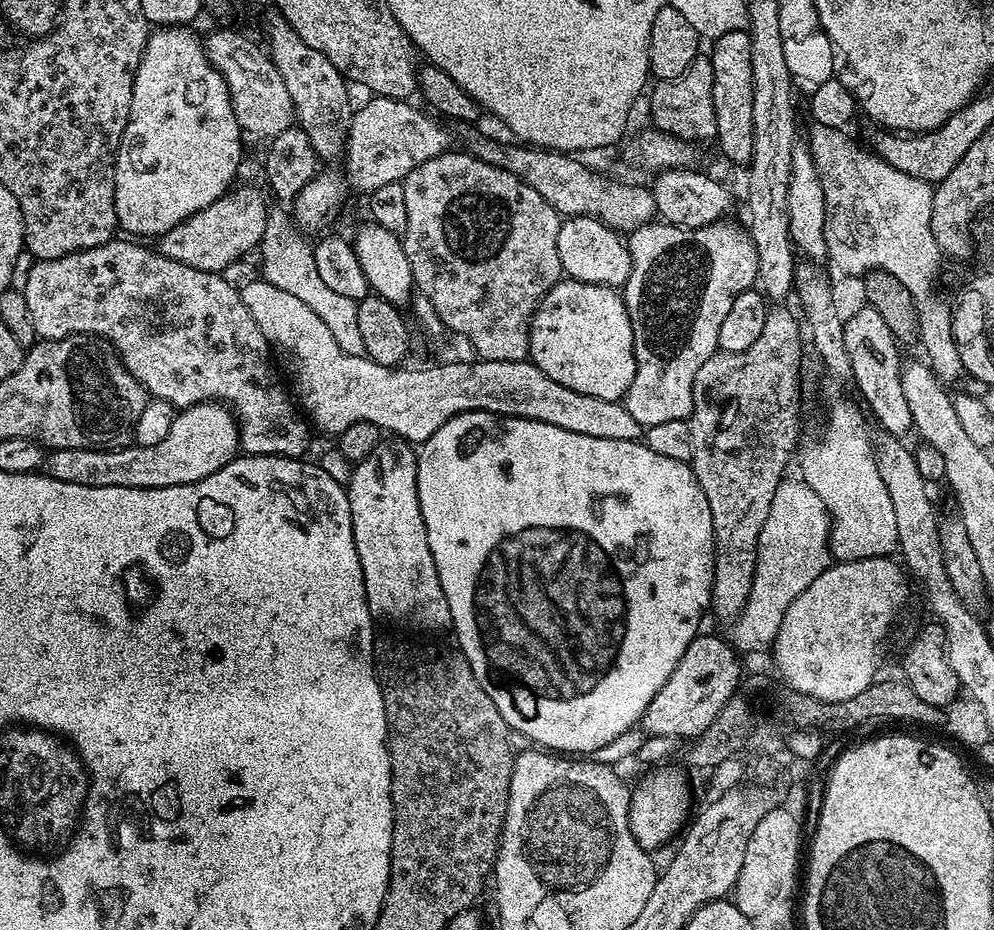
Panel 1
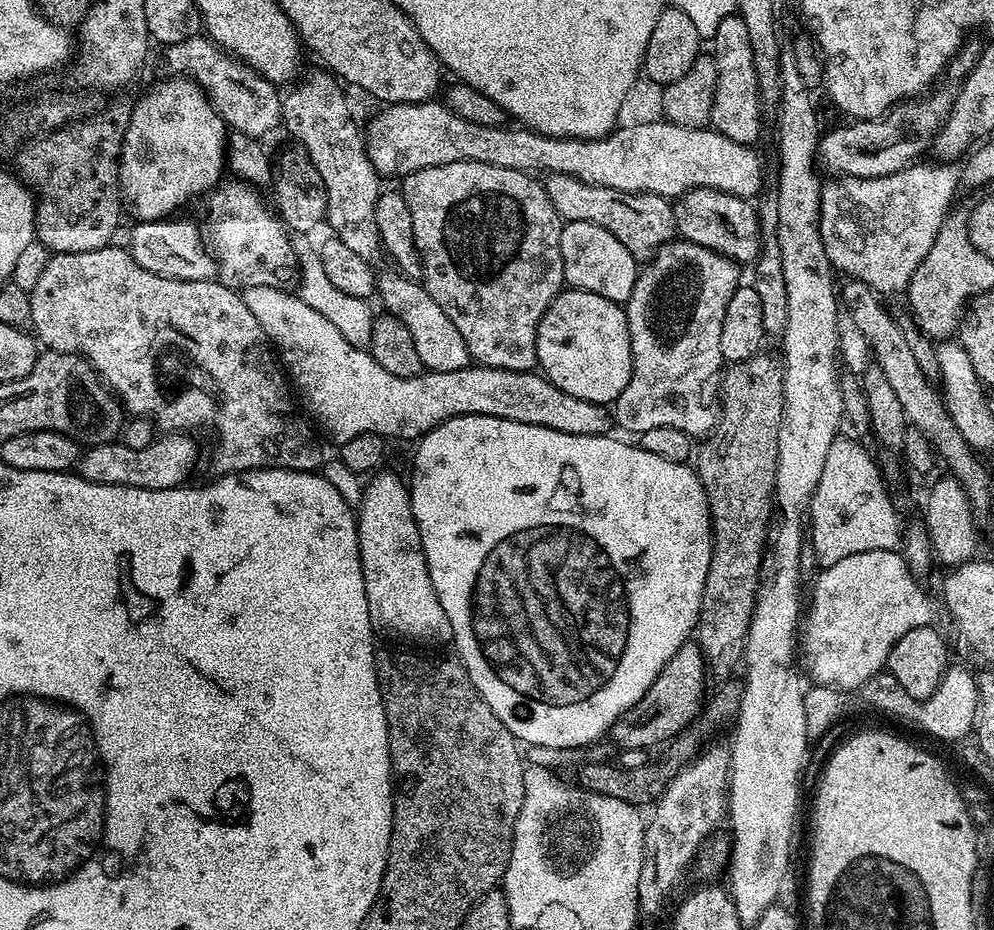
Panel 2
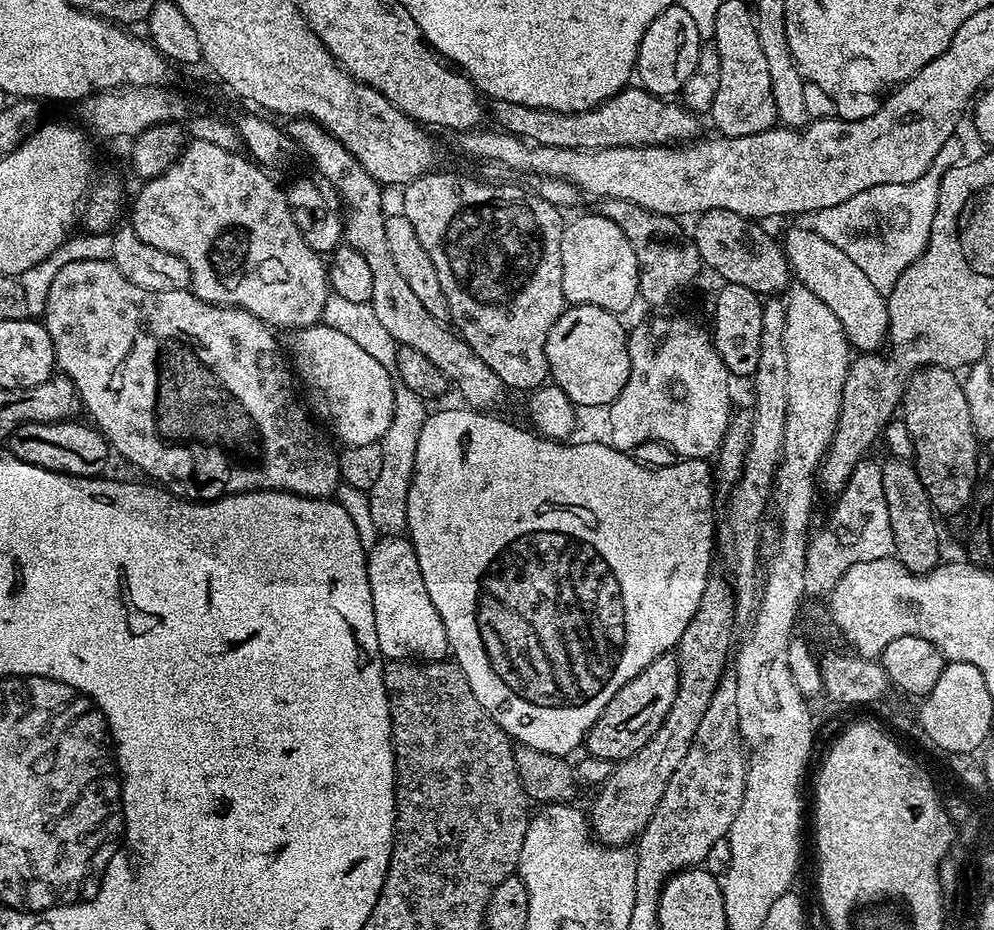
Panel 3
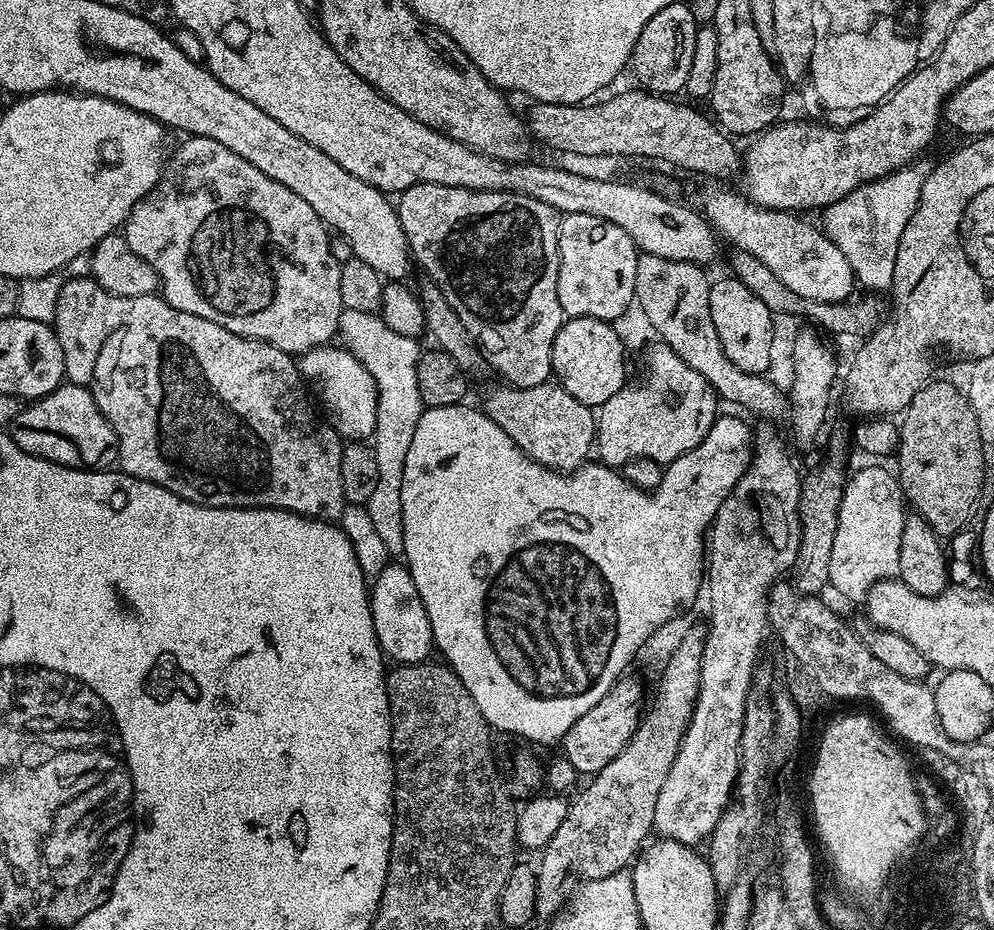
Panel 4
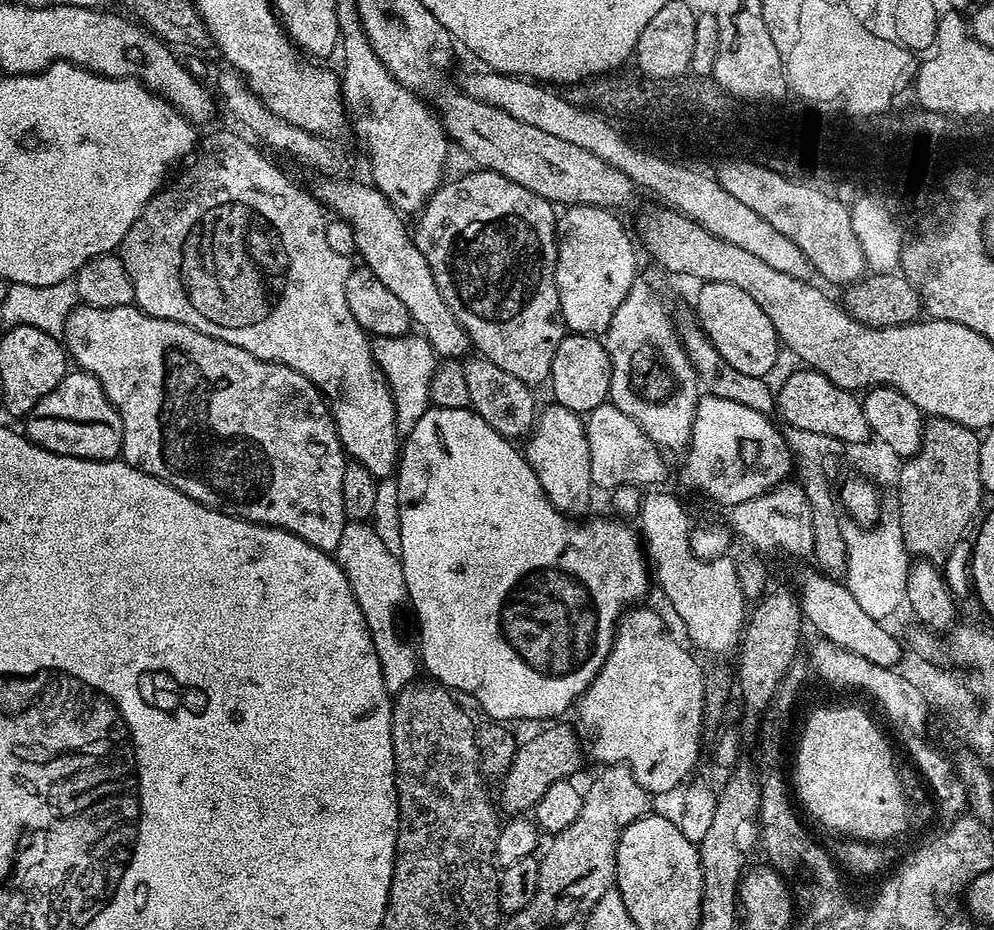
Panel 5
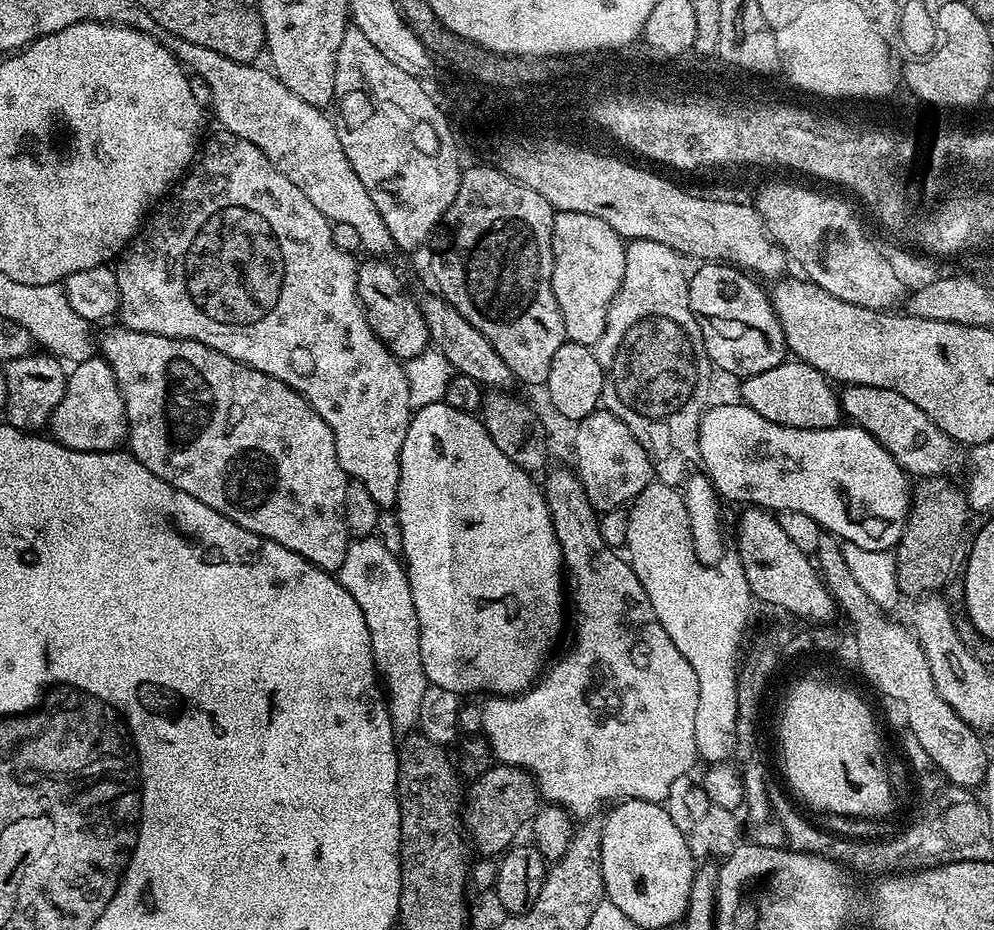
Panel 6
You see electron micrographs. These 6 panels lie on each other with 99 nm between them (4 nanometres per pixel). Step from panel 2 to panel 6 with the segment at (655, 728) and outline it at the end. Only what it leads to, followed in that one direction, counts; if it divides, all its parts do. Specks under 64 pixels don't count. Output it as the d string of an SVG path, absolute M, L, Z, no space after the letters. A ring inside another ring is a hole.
M493 763L486 774L467 785L466 799L462 804L462 824L466 829L467 839L474 848L476 843L481 857L499 857L517 843L516 835L523 828L525 831L526 825L537 813L541 800L536 782L530 773L509 764Z

